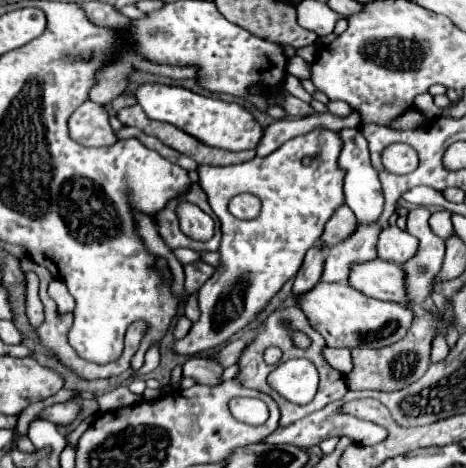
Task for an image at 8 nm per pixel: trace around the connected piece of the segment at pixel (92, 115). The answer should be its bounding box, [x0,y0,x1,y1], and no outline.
[68,102,116,146]

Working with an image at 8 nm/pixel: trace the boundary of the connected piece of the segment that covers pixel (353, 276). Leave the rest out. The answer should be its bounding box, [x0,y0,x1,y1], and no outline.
[348,258,410,304]

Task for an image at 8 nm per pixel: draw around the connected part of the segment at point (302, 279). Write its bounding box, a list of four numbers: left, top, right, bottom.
[292,244,324,296]

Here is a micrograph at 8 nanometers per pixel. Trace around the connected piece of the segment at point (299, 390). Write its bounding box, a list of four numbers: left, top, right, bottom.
[268,358,318,404]

